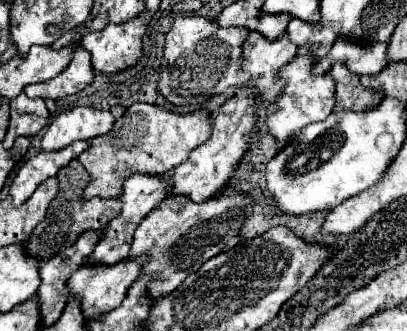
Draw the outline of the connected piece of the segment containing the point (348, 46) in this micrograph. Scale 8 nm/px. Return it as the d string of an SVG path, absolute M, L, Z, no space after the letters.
M338 37L330 53L326 53L316 65L314 75L324 75L336 61L344 61L346 67L356 75L376 75L388 65L388 45L360 45L360 41L346 41Z

